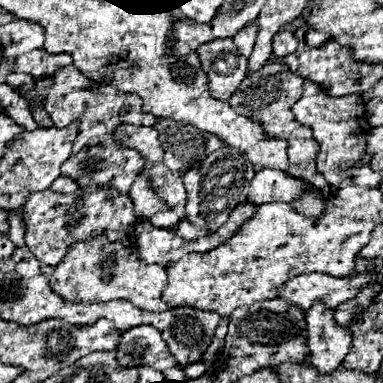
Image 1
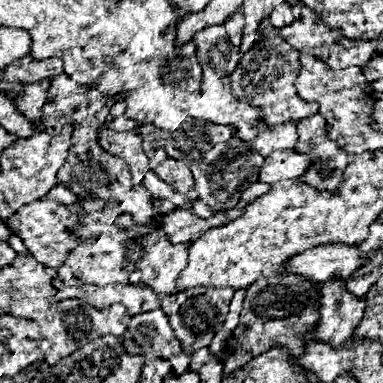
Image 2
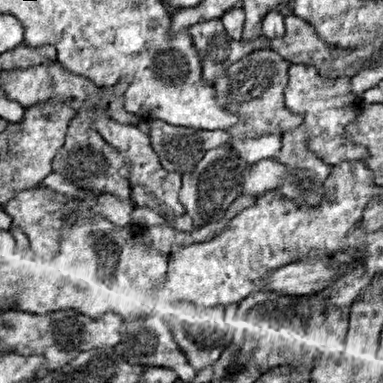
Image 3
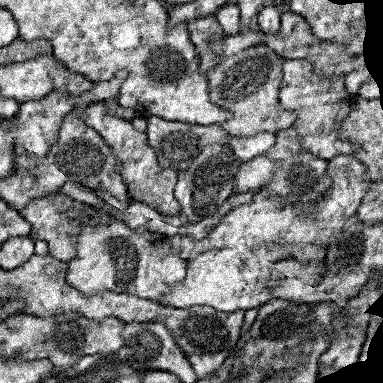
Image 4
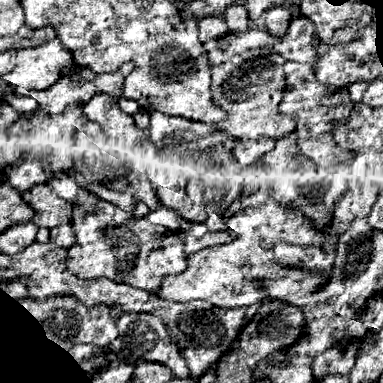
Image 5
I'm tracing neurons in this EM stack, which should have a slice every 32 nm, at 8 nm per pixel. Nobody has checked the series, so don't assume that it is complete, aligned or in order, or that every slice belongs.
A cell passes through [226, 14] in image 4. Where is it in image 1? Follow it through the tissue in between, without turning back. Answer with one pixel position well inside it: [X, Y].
[245, 40]

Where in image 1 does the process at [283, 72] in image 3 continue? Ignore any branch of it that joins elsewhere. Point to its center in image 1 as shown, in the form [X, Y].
[266, 97]

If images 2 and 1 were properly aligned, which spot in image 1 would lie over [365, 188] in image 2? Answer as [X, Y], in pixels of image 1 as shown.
[348, 219]

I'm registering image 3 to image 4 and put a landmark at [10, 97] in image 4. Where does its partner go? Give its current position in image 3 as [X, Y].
[15, 101]

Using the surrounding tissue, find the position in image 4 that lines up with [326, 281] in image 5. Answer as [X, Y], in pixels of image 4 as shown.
[319, 275]

